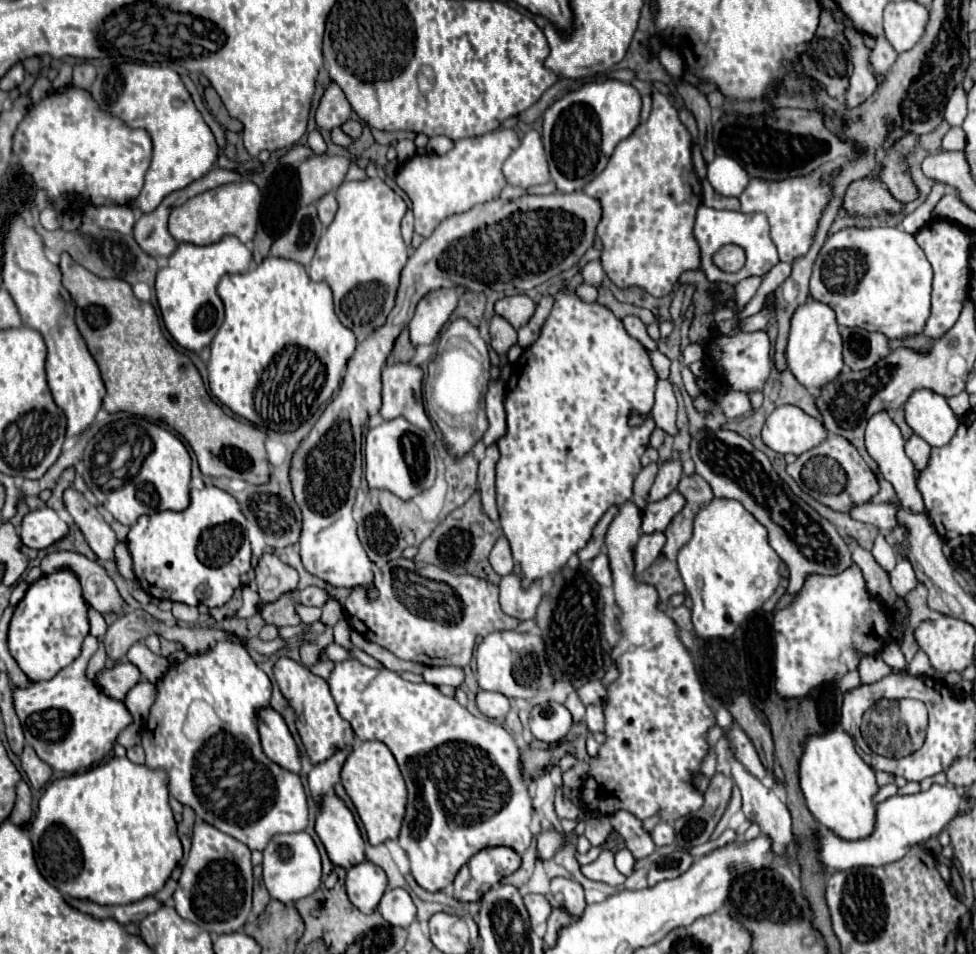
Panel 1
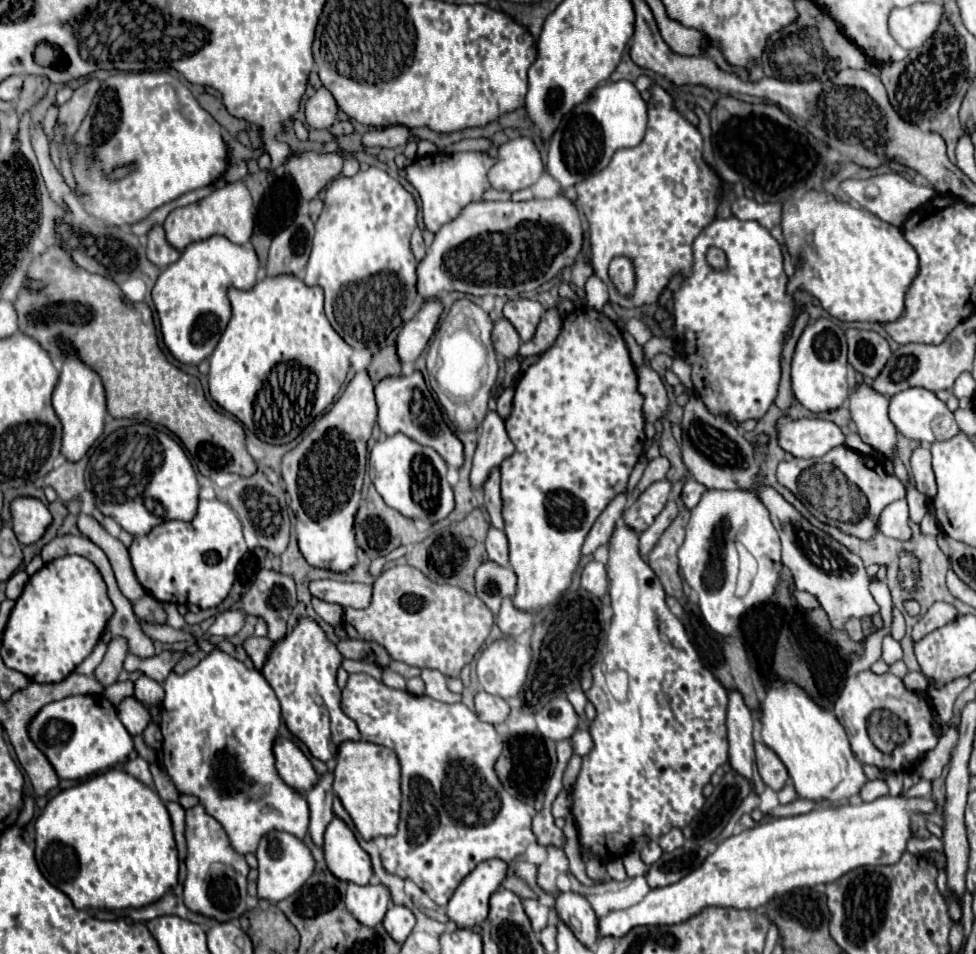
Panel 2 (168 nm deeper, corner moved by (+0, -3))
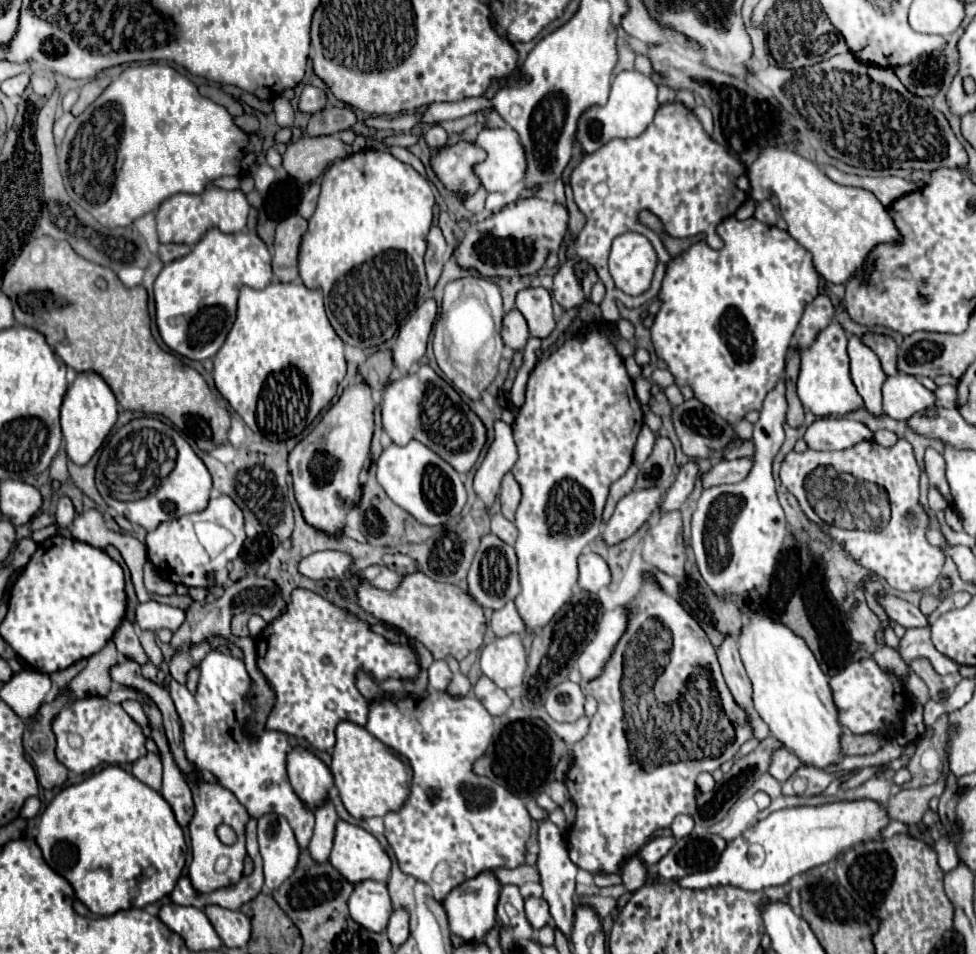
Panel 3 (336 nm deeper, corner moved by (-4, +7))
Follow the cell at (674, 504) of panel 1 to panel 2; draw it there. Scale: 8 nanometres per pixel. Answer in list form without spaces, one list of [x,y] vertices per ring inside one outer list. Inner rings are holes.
[[[688,480],[688,482],[684,484],[684,488],[682,488],[680,498],[682,498],[682,502],[684,502],[686,508],[694,508],[704,492],[706,492],[706,488],[704,488],[702,484],[698,484],[696,480]]]

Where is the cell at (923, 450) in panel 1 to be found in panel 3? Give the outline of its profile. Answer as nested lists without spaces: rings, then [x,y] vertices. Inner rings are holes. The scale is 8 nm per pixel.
[[[926,448],[924,454],[924,464],[926,464],[926,474],[930,480],[930,486],[934,486],[950,504],[952,502],[952,494],[946,482],[946,460],[934,450],[934,448]]]

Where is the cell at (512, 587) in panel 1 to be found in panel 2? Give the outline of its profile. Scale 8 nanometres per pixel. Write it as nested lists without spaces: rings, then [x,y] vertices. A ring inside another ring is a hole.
[[[504,598],[502,600],[502,608],[496,616],[496,622],[500,626],[500,630],[506,634],[506,636],[520,636],[522,632],[530,630],[534,626],[534,614],[528,612],[528,610],[520,610],[512,604],[512,598]]]

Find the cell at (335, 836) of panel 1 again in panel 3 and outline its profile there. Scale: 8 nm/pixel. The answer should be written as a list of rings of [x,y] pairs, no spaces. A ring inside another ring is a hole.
[[[340,820],[336,824],[336,836],[334,836],[334,848],[330,854],[330,864],[342,874],[344,880],[348,880],[350,884],[358,884],[364,880],[376,880],[376,882],[388,882],[390,876],[390,868],[392,868],[392,860],[388,856],[388,852],[382,848],[382,844],[364,828],[348,824],[344,820]]]

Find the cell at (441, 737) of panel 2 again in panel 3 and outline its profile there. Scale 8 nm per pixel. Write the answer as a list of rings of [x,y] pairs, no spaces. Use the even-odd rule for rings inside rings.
[[[438,690],[436,694],[426,696],[386,696],[380,702],[370,704],[366,730],[405,757],[412,768],[412,786],[408,800],[400,810],[388,812],[384,816],[384,836],[388,838],[404,874],[410,874],[428,884],[434,892],[434,898],[442,900],[452,888],[460,886],[464,880],[476,878],[484,870],[492,872],[496,868],[518,868],[520,864],[524,864],[526,840],[530,838],[532,828],[532,818],[524,802],[496,782],[472,772],[472,762],[484,754],[494,732],[492,716],[480,704],[480,700],[468,696],[456,698]],[[440,864],[448,864],[448,868],[446,874],[438,880],[434,872]]]

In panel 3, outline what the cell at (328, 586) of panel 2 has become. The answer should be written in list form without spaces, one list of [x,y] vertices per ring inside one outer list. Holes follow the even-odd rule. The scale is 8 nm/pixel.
[[[368,566],[366,576],[372,582],[372,586],[380,590],[396,590],[402,584],[402,574],[386,568],[386,566]]]

